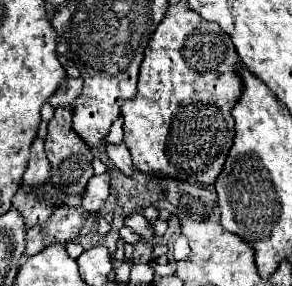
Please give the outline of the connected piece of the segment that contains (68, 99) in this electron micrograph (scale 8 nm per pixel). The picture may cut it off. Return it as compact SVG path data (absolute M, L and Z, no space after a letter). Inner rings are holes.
M64 77L64 81L60 83L60 87L52 93L52 97L48 99L48 103L52 103L52 107L60 107L60 105L72 105L78 97L78 93L82 91L82 77Z

